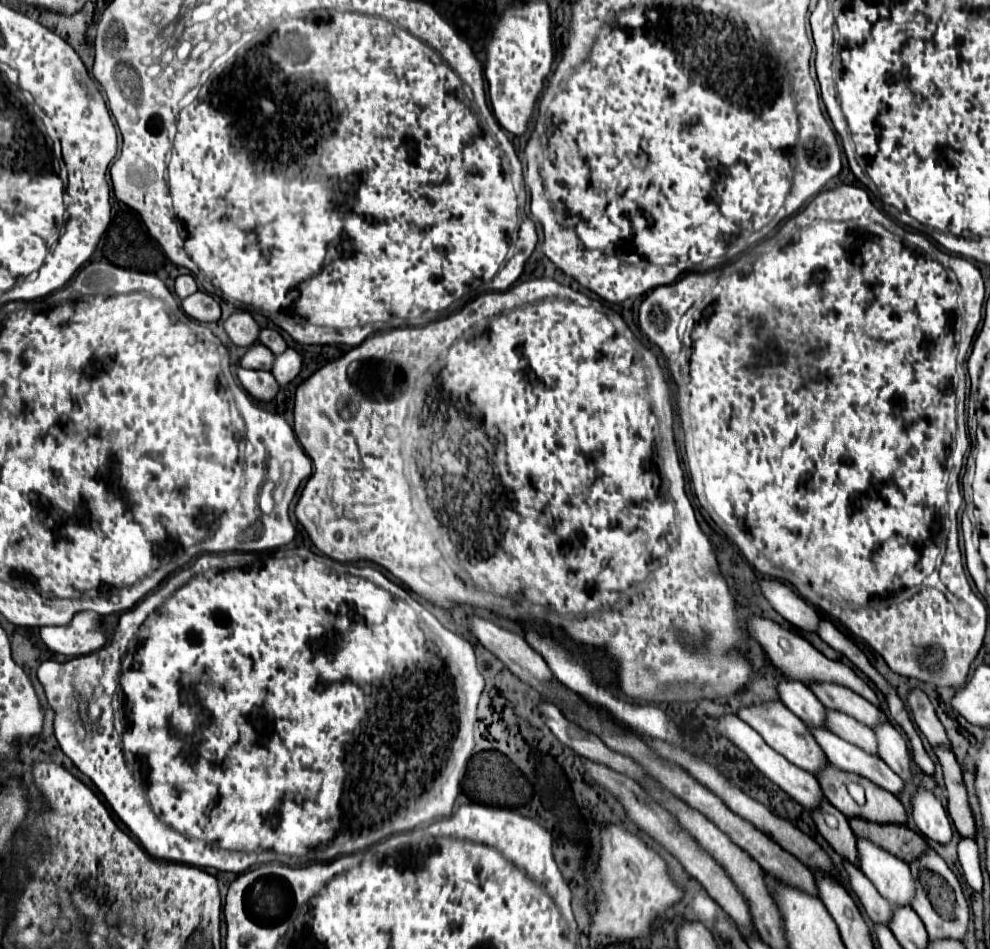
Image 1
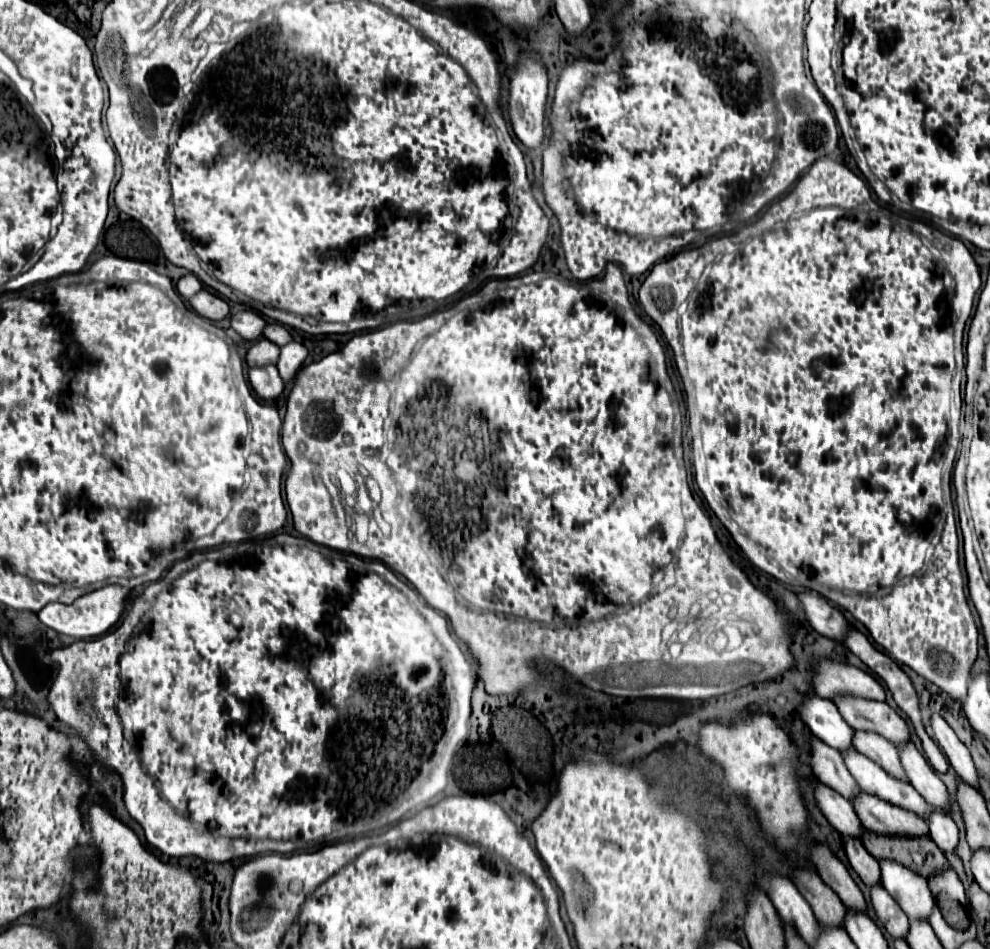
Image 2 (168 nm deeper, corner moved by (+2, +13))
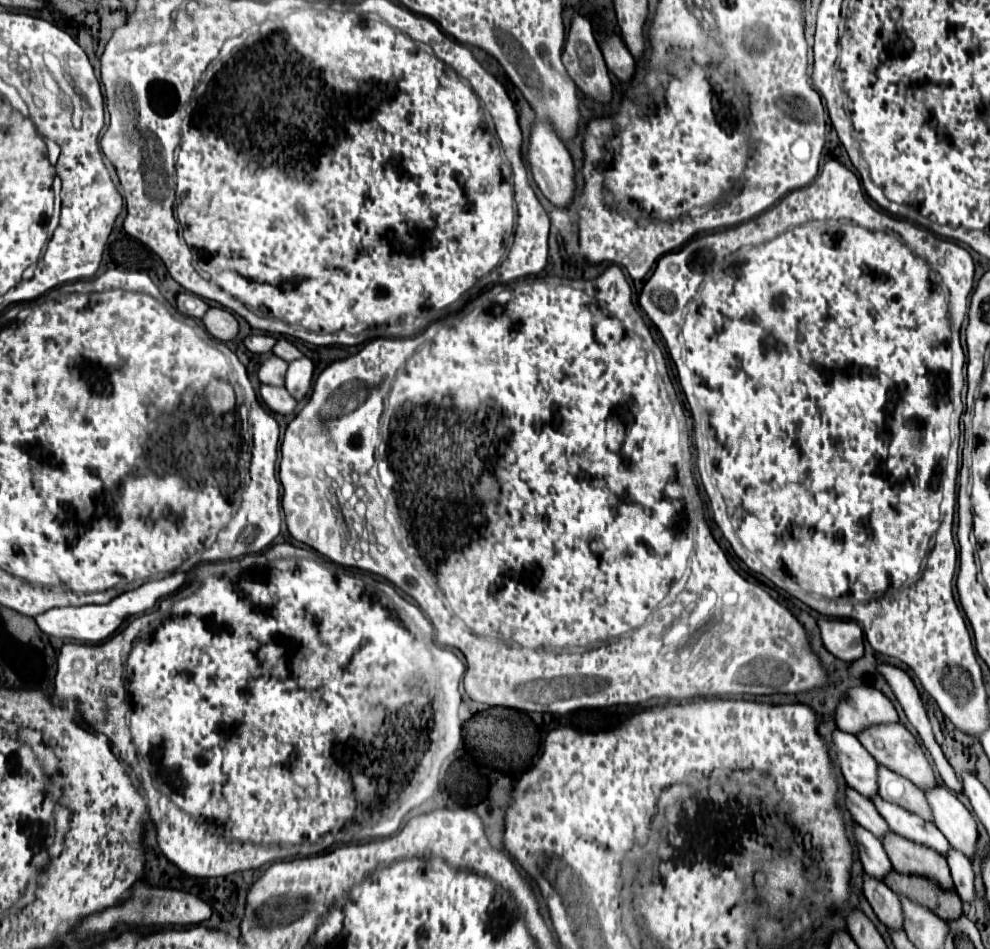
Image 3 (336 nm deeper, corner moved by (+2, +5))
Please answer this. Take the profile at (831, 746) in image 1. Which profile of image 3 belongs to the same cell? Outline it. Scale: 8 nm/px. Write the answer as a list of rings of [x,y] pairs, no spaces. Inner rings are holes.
[[[873,795],[871,801],[873,801],[875,809],[879,811],[879,815],[887,821],[887,825],[895,833],[901,833],[921,845],[929,845],[931,849],[941,851],[941,855],[947,853],[949,843],[945,841],[943,833],[931,821],[925,821],[923,817],[919,817],[919,815],[915,815],[895,803],[885,801],[881,795]]]

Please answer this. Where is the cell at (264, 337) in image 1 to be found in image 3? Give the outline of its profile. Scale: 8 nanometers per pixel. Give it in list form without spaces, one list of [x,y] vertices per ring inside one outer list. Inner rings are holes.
[[[279,339],[279,341],[275,343],[275,347],[273,347],[273,353],[275,353],[277,357],[285,359],[287,363],[289,363],[289,361],[295,361],[297,357],[303,355],[303,353],[301,353],[295,345],[291,345],[287,339]]]

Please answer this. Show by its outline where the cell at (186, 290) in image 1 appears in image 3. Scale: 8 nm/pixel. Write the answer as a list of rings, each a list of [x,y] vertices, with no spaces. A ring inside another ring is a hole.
[[[185,291],[185,293],[179,293],[179,295],[177,295],[177,309],[179,309],[179,313],[183,313],[183,315],[201,319],[201,317],[205,315],[205,311],[209,309],[209,305],[207,305],[201,297],[197,297],[195,293]]]

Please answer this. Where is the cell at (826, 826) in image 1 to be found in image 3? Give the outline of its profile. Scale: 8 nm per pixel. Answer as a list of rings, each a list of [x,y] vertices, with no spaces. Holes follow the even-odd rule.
[[[863,875],[863,893],[869,901],[869,905],[873,907],[873,911],[877,913],[877,917],[881,919],[881,923],[885,923],[887,927],[899,929],[903,927],[903,917],[901,917],[901,905],[897,895],[879,879],[873,879],[871,875]]]

